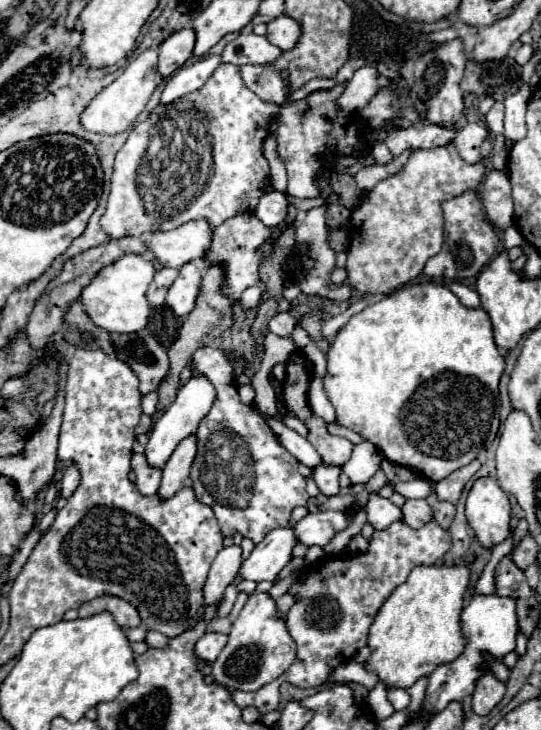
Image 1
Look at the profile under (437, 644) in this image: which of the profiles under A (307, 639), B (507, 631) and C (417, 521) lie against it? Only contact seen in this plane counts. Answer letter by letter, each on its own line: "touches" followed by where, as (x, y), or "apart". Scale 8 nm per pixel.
A: touches (390, 594)
B: touches (464, 641)
C: apart

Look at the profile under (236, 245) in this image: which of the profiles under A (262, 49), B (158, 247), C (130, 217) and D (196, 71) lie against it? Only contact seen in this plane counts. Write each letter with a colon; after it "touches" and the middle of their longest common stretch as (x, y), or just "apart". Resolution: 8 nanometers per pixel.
A: apart
B: touches (210, 244)
C: touches (233, 217)
D: apart

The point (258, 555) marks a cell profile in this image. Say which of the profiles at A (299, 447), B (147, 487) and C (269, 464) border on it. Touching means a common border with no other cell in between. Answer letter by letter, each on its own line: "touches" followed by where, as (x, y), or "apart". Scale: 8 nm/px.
A: apart
B: apart
C: touches (273, 529)

